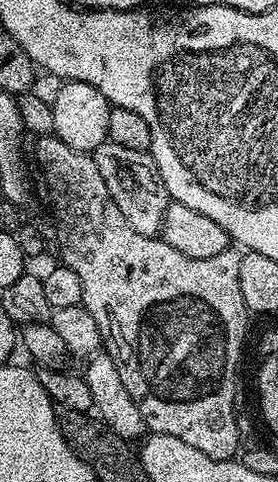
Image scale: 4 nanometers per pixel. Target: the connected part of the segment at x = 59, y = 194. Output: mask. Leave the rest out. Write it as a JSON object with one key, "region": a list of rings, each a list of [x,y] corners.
{"region":[[[54,134],[40,136],[35,143],[35,164],[39,167],[39,176],[43,179],[43,188],[47,191],[47,200],[51,203],[51,216],[55,219],[55,236],[59,239],[59,256],[62,263],[81,282],[82,305],[93,314],[93,322],[97,322],[100,334],[103,335],[105,350],[117,362],[117,374],[121,374],[121,382],[125,382],[125,390],[129,390],[129,398],[137,402],[137,410],[141,410],[141,418],[152,433],[169,434],[173,438],[181,438],[193,450],[201,450],[201,454],[209,454],[214,460],[230,460],[240,451],[237,422],[235,415],[235,375],[239,372],[239,355],[243,352],[243,339],[247,336],[247,319],[249,313],[245,306],[245,298],[241,298],[241,282],[239,281],[240,253],[228,250],[217,254],[217,258],[185,258],[181,250],[173,250],[162,238],[137,234],[129,222],[125,222],[125,214],[117,210],[117,202],[109,194],[109,186],[105,186],[105,178],[101,178],[101,170],[97,170],[94,155],[78,152]]]}

